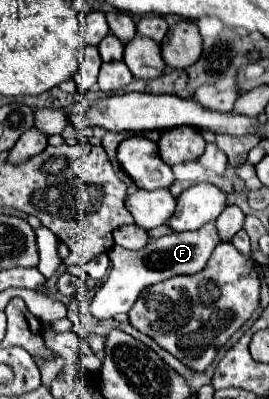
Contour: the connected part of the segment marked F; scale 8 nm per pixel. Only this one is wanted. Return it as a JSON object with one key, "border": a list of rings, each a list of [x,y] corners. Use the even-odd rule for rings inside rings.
{"border":[[[206,222],[200,230],[194,232],[172,232],[168,236],[162,236],[154,242],[148,242],[144,248],[140,250],[126,250],[122,246],[114,246],[112,250],[108,250],[108,258],[112,260],[112,270],[108,274],[106,284],[102,284],[102,288],[98,290],[98,294],[94,296],[94,300],[88,306],[88,314],[96,316],[96,318],[110,318],[116,316],[120,312],[130,312],[130,308],[134,306],[136,298],[140,296],[140,292],[152,284],[164,282],[172,276],[180,276],[180,274],[196,274],[200,270],[204,270],[204,266],[208,264],[208,258],[212,256],[212,250],[220,244],[220,236],[216,230],[214,222]]]}

